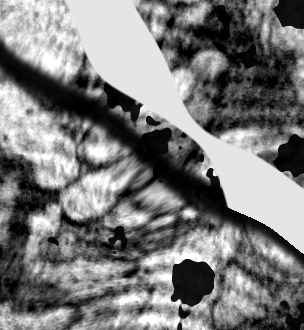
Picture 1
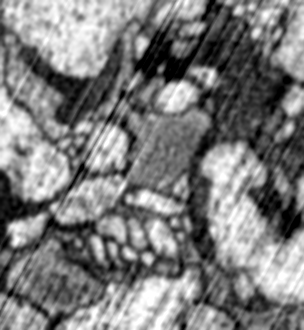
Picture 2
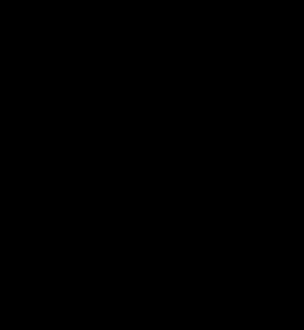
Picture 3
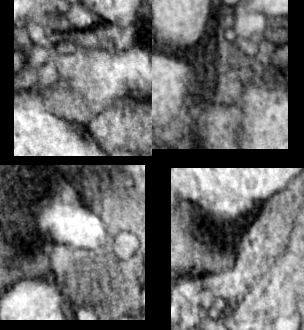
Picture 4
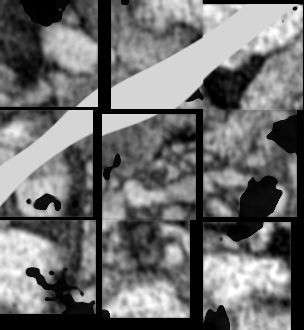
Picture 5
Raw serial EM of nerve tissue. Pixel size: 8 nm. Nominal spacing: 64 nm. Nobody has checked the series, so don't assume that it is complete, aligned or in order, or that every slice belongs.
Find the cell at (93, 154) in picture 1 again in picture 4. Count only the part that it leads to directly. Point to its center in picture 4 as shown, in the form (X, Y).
(182, 315)

